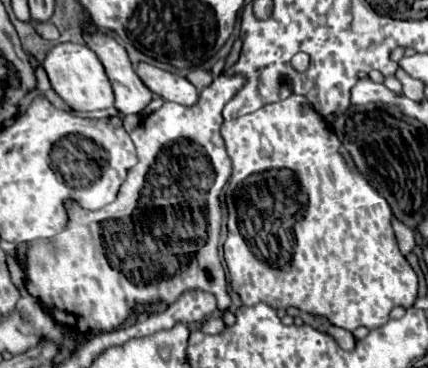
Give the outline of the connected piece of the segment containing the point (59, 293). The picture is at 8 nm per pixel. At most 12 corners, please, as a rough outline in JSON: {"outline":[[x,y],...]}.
{"outline":[[219,75],[131,133],[139,163],[97,211],[29,243],[27,291],[59,325],[209,291],[243,87]]}

